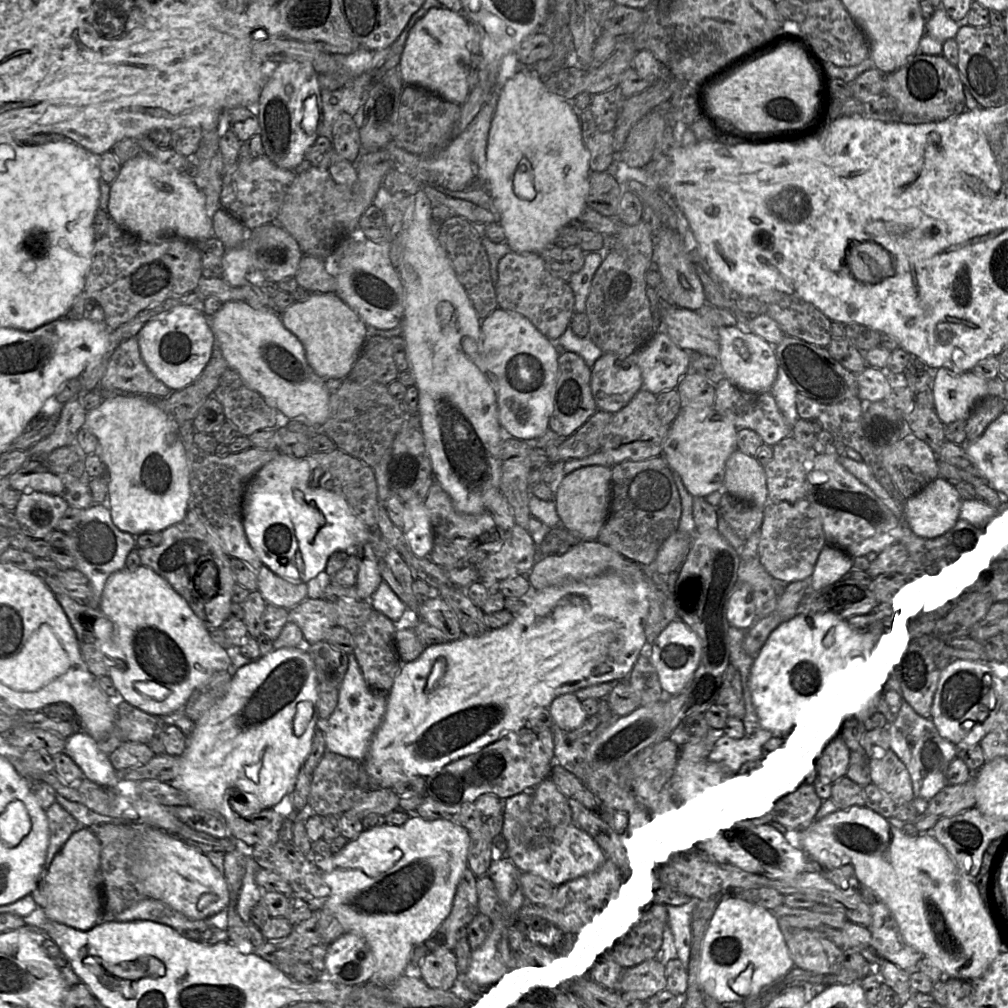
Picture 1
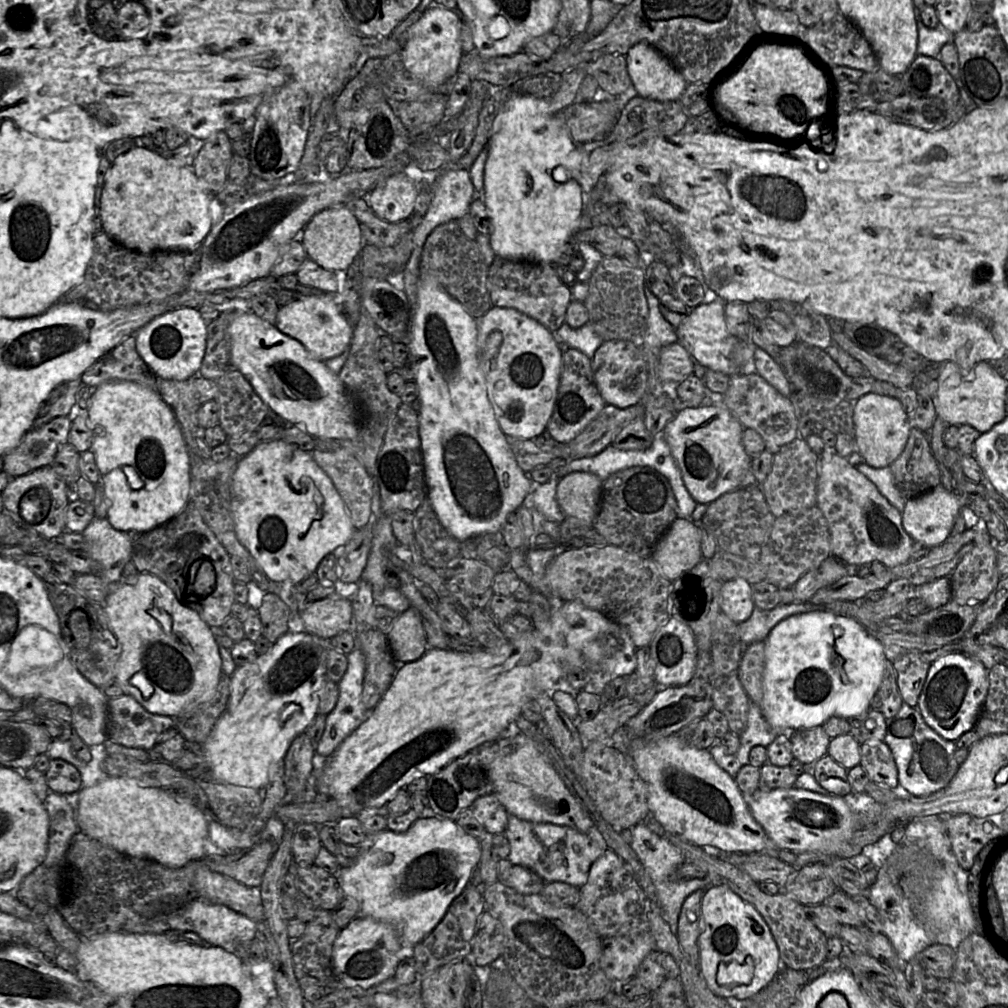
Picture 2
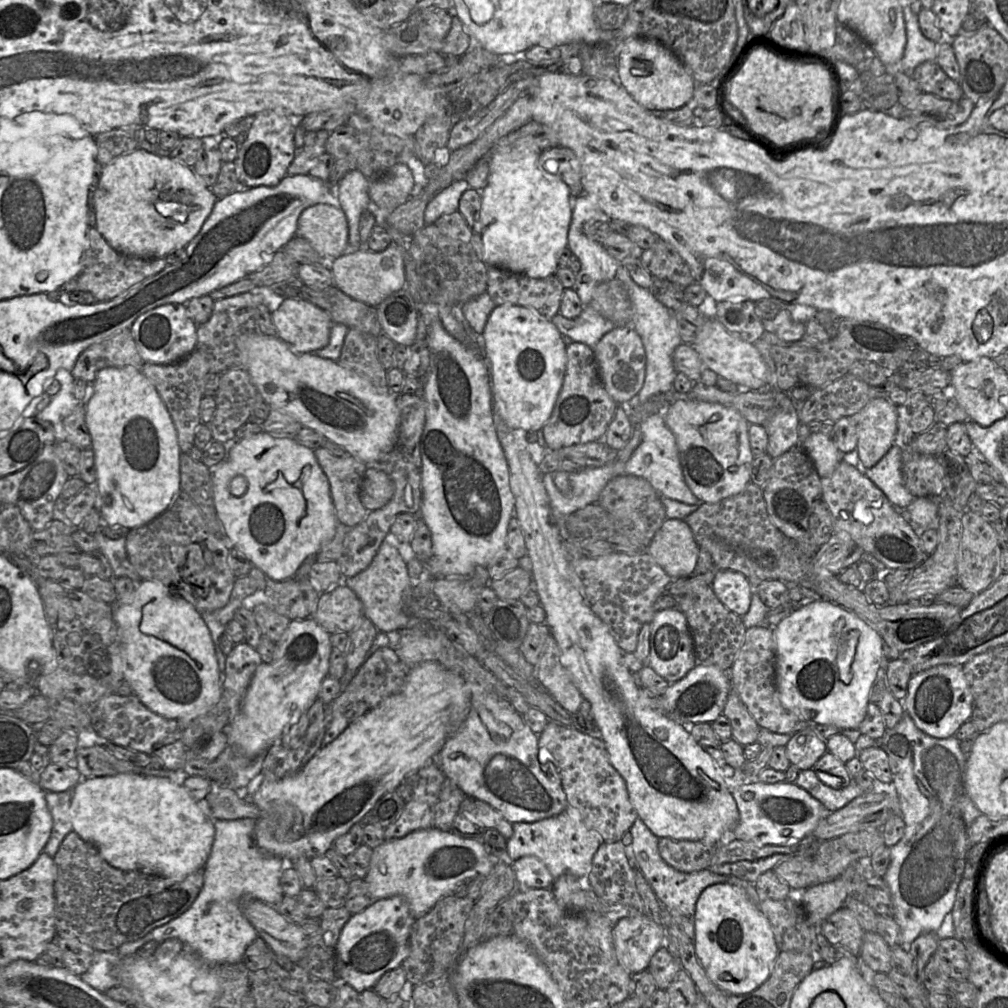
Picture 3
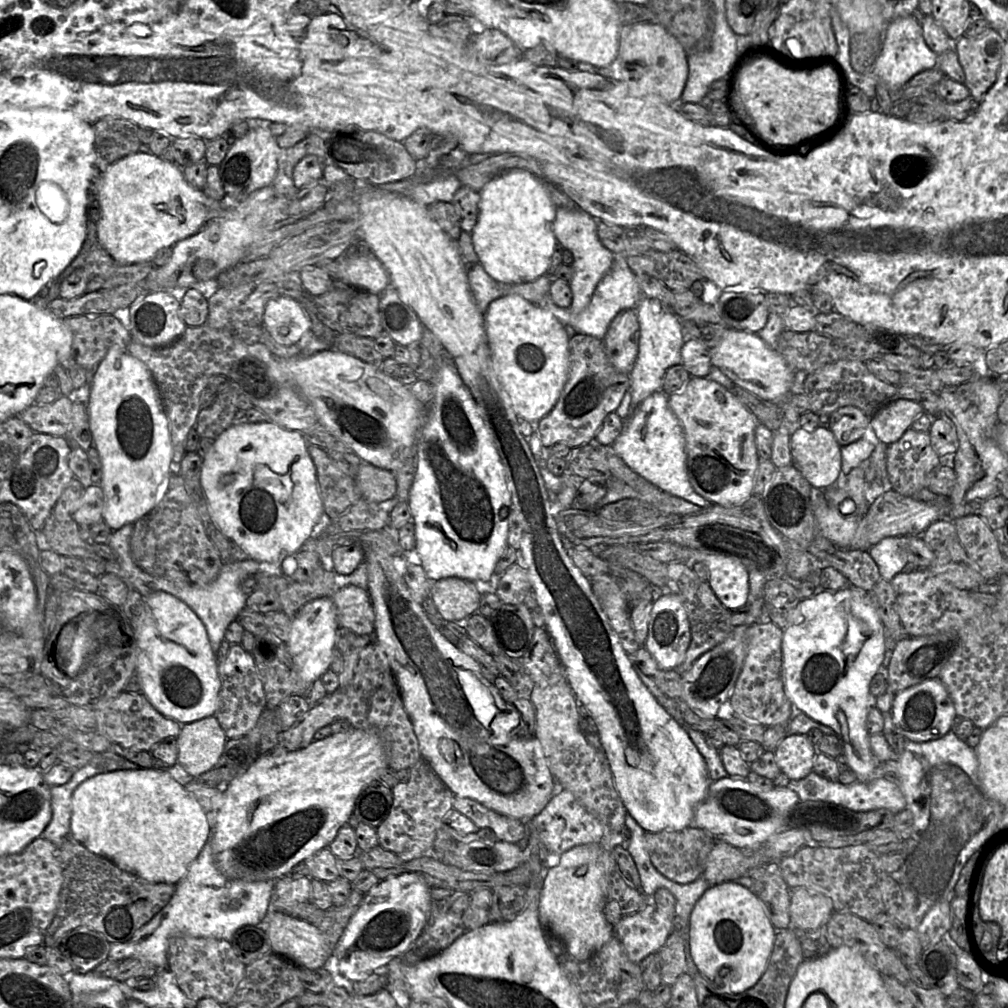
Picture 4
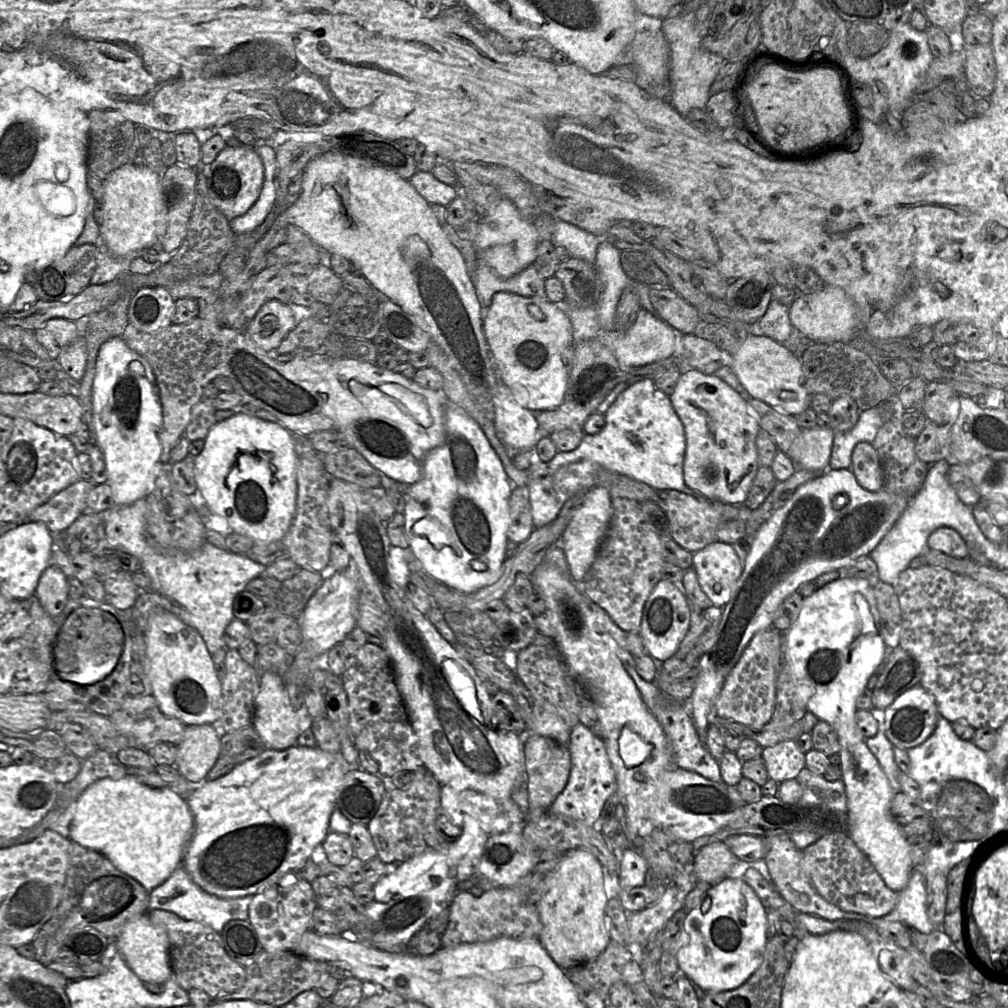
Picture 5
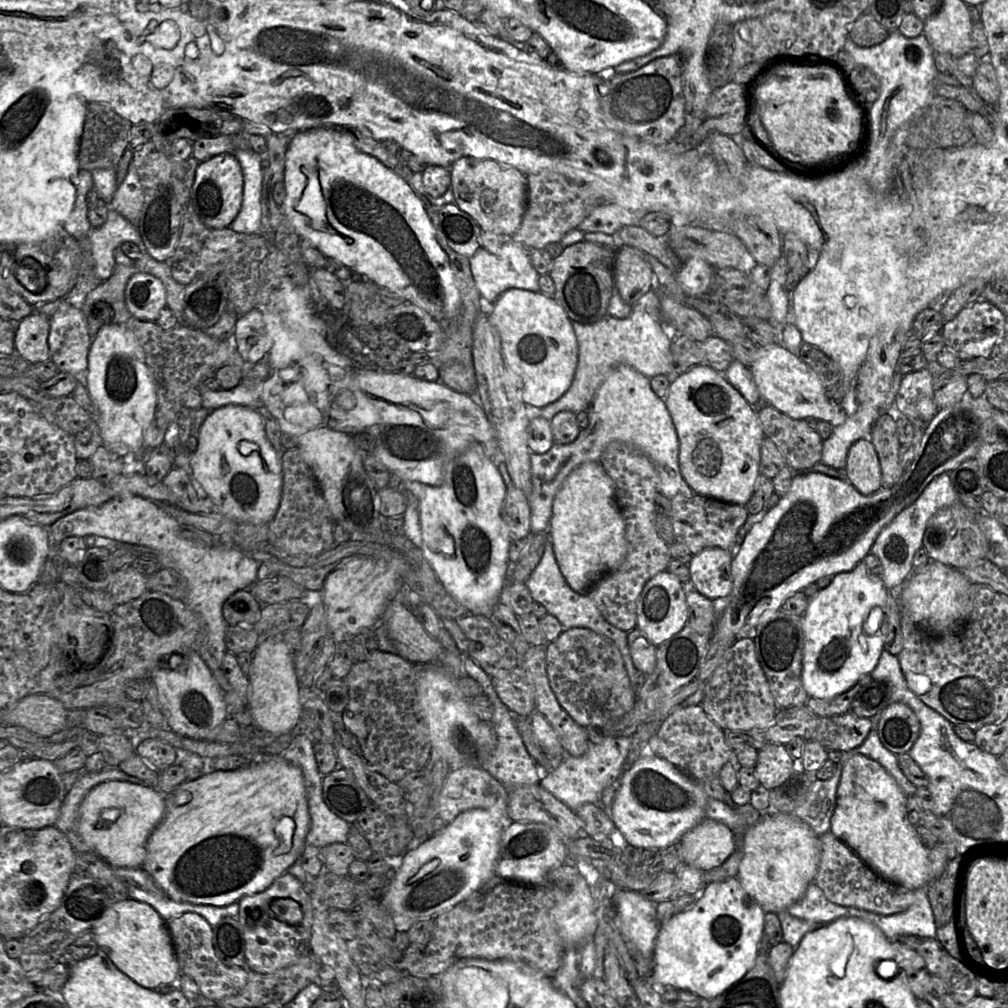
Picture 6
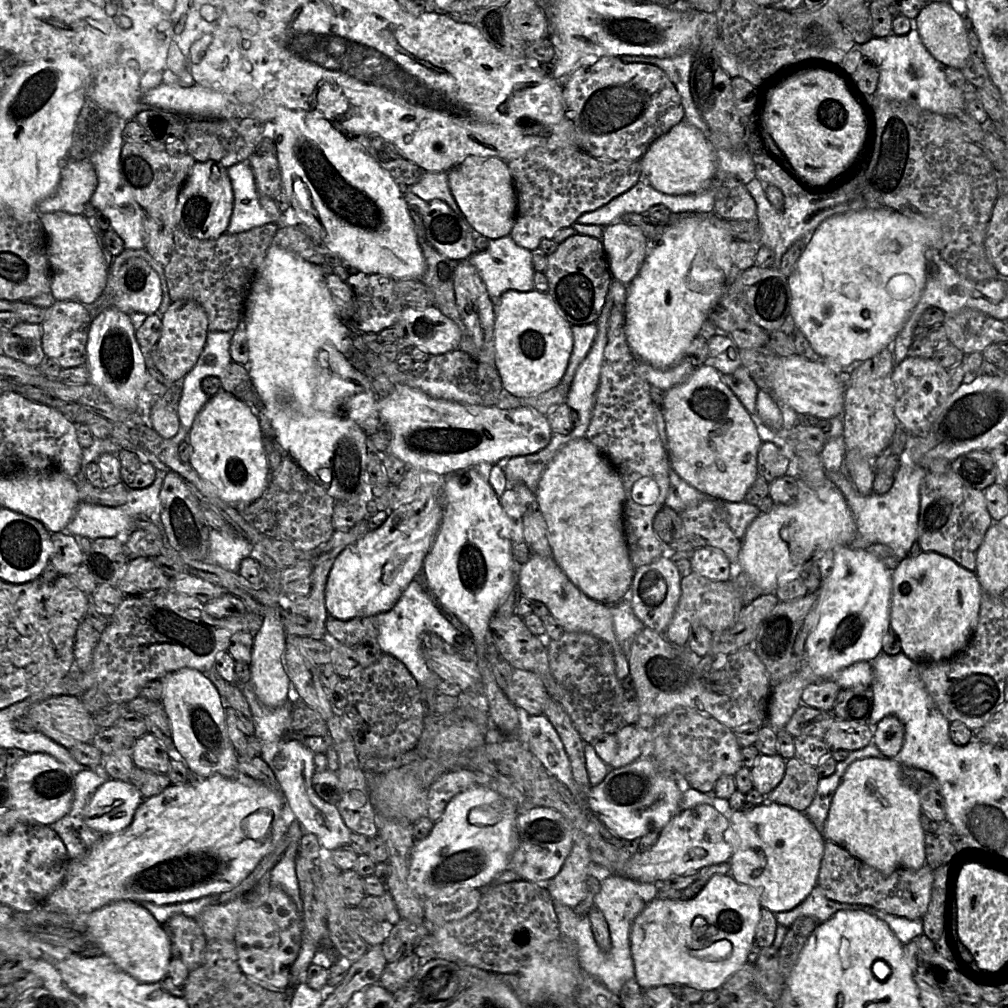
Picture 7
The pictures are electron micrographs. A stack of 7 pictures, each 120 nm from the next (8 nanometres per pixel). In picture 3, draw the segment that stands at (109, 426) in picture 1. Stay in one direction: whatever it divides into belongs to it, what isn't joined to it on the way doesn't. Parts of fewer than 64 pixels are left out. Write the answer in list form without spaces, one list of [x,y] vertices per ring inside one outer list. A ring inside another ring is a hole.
[[[133,366],[107,367],[98,372],[93,386],[93,394],[84,404],[84,409],[95,455],[97,509],[109,527],[139,528],[166,511],[181,491],[182,452],[177,431],[164,401],[141,370]]]

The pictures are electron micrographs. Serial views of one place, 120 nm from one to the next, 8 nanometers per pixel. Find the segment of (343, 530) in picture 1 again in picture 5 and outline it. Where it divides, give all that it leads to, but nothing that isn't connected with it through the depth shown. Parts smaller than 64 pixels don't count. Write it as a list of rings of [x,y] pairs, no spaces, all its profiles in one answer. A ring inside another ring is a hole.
[[[243,413],[217,421],[204,440],[204,448],[194,457],[194,473],[202,501],[223,517],[233,532],[256,543],[280,541],[288,531],[296,511],[297,460],[292,433],[280,423],[268,422]]]

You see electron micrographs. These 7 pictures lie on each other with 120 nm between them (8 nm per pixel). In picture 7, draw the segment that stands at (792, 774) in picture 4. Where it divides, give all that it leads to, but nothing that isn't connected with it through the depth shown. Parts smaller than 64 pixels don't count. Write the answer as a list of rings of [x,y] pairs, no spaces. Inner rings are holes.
[[[779,754],[759,755],[751,770],[753,788],[765,797],[782,781],[786,760]]]

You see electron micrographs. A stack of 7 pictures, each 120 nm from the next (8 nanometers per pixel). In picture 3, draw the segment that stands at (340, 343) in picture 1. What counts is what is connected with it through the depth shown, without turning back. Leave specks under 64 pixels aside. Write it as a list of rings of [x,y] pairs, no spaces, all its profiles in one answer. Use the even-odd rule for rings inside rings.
[[[303,298],[282,299],[280,306],[271,311],[276,336],[298,353],[315,353],[327,346],[333,321],[330,314]]]

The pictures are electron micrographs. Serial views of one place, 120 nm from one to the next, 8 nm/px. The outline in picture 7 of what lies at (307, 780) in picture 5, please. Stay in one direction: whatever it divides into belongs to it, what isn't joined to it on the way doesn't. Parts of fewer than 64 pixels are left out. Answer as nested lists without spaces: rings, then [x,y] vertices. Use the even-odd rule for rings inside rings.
[[[191,774],[191,782],[171,784],[160,794],[144,799],[125,830],[104,835],[81,859],[70,860],[64,881],[43,906],[67,914],[89,914],[121,900],[163,905],[231,891],[276,847],[294,820],[283,797],[260,783],[246,785],[238,778],[198,778]]]

